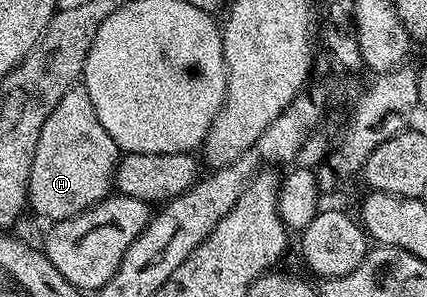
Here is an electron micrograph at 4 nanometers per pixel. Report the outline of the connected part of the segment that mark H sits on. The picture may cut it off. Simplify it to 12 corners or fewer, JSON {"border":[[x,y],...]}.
{"border":[[71,86],[34,148],[28,206],[49,223],[109,197],[122,157]]}

